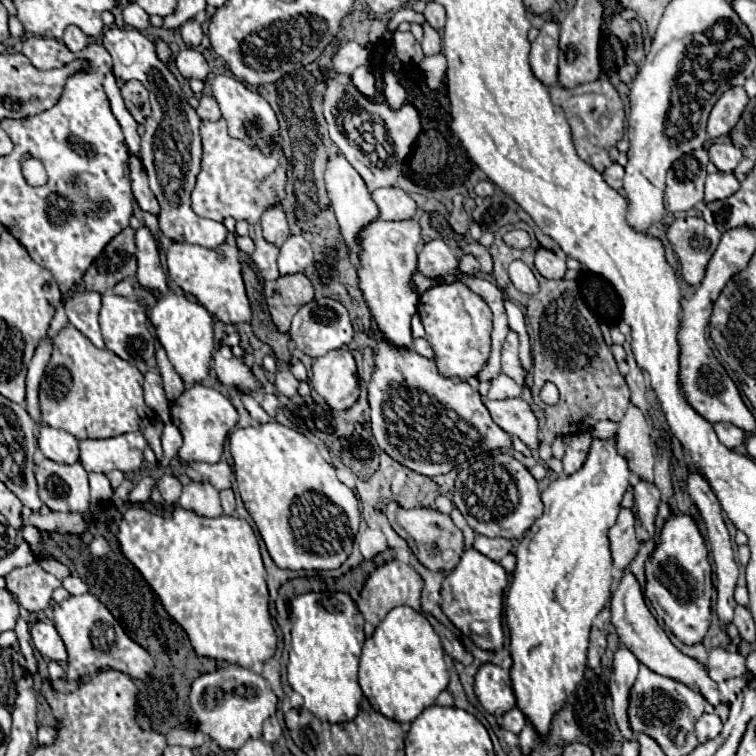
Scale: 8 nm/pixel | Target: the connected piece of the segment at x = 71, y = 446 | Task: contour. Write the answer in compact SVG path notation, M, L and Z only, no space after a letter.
M40 424L38 428L38 444L46 458L58 464L76 464L78 462L78 440L64 432Z

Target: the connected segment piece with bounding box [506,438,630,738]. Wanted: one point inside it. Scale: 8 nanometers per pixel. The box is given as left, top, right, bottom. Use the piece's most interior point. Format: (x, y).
(562, 579)

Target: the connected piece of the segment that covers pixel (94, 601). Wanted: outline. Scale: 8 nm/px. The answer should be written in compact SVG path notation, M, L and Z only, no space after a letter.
M92 594L70 596L68 600L54 604L54 626L66 644L66 676L68 680L78 680L82 676L92 676L98 670L120 670L130 678L146 678L154 670L152 656L126 636L120 622L110 614L110 610Z

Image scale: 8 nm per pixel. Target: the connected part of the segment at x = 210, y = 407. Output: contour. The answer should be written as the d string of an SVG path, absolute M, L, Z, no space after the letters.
M194 384L192 388L184 390L182 396L172 402L170 414L172 414L172 422L178 426L182 438L184 438L178 458L186 464L190 464L190 462L216 464L222 456L228 432L238 422L238 412L232 406L230 398L220 394L216 388L208 388L202 384Z

